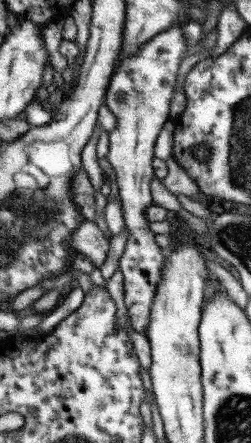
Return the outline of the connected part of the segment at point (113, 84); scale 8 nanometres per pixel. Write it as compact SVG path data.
M179 19L172 23L166 31L161 31L145 44L136 55L125 60L121 67L111 75L107 103L110 111L116 116L117 125L109 132L110 155L107 163L116 170L116 182L122 199L122 215L124 215L125 228L128 229L128 241L119 260L119 267L125 277L124 303L132 320L132 328L147 337L146 330L150 329L150 309L153 307L154 297L157 297L158 285L162 282L162 273L165 271L168 250L156 244L156 234L150 230L151 221L146 218L146 209L152 205L150 193L150 179L152 179L152 157L154 157L154 139L158 137L162 123L168 119L170 97L176 82L180 63L186 51L186 39L182 37L184 27L180 26Z

